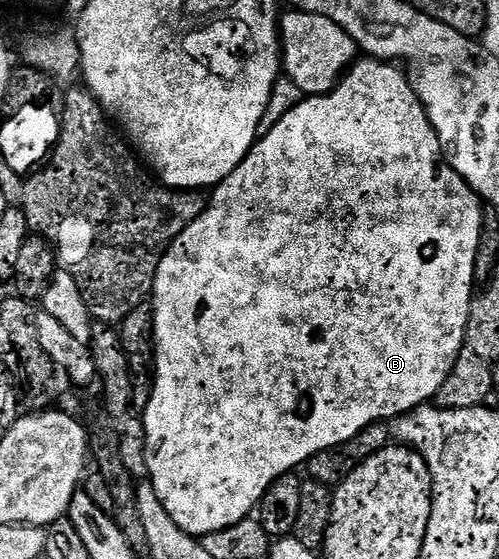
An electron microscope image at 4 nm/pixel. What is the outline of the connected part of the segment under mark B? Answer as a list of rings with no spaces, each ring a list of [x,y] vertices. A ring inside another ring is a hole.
[[[369,56],[355,61],[346,73],[339,78],[338,85],[333,90],[326,94],[306,96],[301,102],[297,102],[272,129],[265,131],[259,137],[245,160],[219,186],[213,187],[211,194],[214,195],[209,195],[206,211],[191,226],[184,228],[184,232],[180,232],[180,236],[170,245],[168,252],[162,258],[160,268],[156,272],[152,295],[154,308],[154,344],[152,347],[152,355],[154,354],[154,391],[150,394],[150,403],[147,404],[146,410],[144,409],[144,421],[146,423],[145,469],[150,470],[148,480],[156,488],[156,496],[160,496],[160,504],[164,504],[168,516],[172,516],[172,520],[176,520],[176,524],[185,534],[195,536],[205,536],[212,532],[220,532],[224,528],[232,528],[232,524],[240,524],[240,520],[251,517],[261,507],[262,497],[266,495],[270,485],[277,478],[283,478],[285,474],[297,471],[299,469],[297,466],[305,467],[310,458],[316,456],[316,452],[324,452],[324,448],[332,448],[336,444],[344,444],[348,440],[352,440],[352,436],[356,436],[374,422],[393,420],[399,414],[406,414],[409,410],[427,405],[431,400],[437,399],[444,380],[448,380],[448,372],[452,372],[452,364],[456,364],[456,356],[467,345],[466,325],[470,315],[472,295],[476,290],[474,265],[478,255],[478,246],[482,243],[483,203],[473,188],[444,161],[442,142],[436,137],[434,125],[428,120],[428,111],[425,106],[421,105],[416,96],[407,71],[401,65],[384,62]]]

